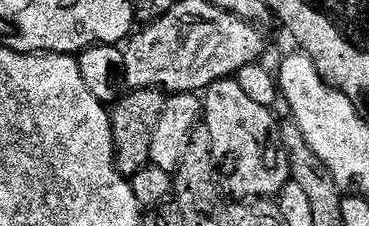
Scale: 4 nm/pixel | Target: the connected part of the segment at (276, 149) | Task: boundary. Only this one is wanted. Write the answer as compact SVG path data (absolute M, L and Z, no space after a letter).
M234 77L223 78L220 82L214 82L211 86L207 87L205 97L203 98L203 117L206 126L209 128L209 132L213 135L215 174L219 179L219 187L224 195L232 194L230 197L235 200L255 200L260 196L278 196L278 194L286 188L288 182L292 181L289 156L287 155L287 151L283 148L280 135L277 133L277 122L275 126L275 118L271 114L274 114L272 107L257 104L251 97L245 96L245 91L241 88L241 84Z

